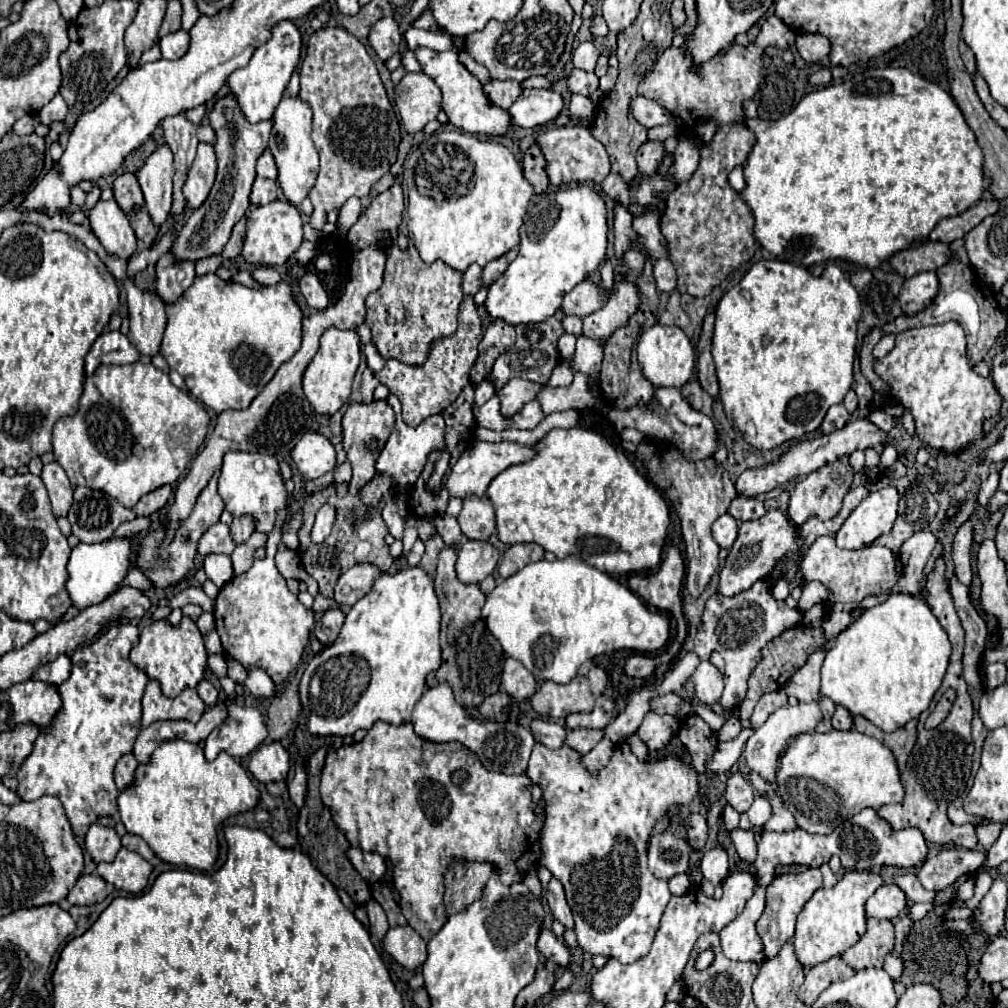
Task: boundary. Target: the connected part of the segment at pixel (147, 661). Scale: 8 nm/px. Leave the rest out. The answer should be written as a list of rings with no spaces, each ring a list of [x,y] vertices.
[[[182,617],[178,627],[172,627],[168,621],[154,621],[142,629],[140,643],[130,651],[130,661],[150,679],[156,679],[166,697],[176,697],[182,689],[196,687],[204,679],[206,649],[202,635],[190,617]]]

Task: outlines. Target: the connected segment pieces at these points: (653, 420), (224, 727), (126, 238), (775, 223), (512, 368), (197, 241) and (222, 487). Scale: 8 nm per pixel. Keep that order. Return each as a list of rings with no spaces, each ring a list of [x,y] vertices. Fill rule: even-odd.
[[[656,387],[654,399],[650,401],[650,405],[632,407],[632,409],[624,409],[624,411],[610,409],[610,421],[616,425],[618,431],[622,431],[624,427],[632,427],[632,429],[638,429],[640,433],[648,435],[650,439],[672,443],[688,459],[694,459],[694,461],[714,455],[714,451],[718,447],[714,419],[704,415],[702,411],[690,407],[690,403],[682,397],[680,389],[676,389],[676,387]]]
[[[230,705],[226,721],[214,729],[204,743],[204,755],[214,761],[220,751],[232,757],[246,757],[268,737],[264,715],[254,707]]]
[[[98,201],[88,211],[90,227],[104,249],[120,259],[130,259],[136,251],[136,235],[116,201]]]
[[[904,67],[866,69],[854,75],[852,79],[808,93],[792,109],[792,113],[788,113],[786,117],[778,121],[760,121],[756,127],[756,145],[744,167],[744,177],[746,177],[746,189],[740,193],[740,197],[750,205],[754,213],[756,239],[772,255],[776,257],[784,255],[788,261],[802,267],[810,267],[826,259],[848,259],[862,267],[870,267],[870,269],[878,267],[888,255],[894,255],[896,251],[910,247],[912,241],[926,239],[940,219],[956,217],[958,213],[964,213],[986,191],[986,177],[982,177],[982,149],[978,149],[974,131],[966,125],[966,119],[960,107],[954,103],[952,95],[946,93],[940,85],[920,75],[914,75]]]
[[[558,311],[558,313],[554,313],[554,317],[548,317],[546,321],[538,323],[538,325],[516,325],[516,343],[496,359],[494,369],[490,373],[490,383],[496,387],[496,391],[500,391],[502,385],[506,385],[506,381],[510,381],[514,377],[536,381],[542,385],[548,383],[552,369],[560,361],[556,343],[558,343],[558,337],[564,333],[562,323],[560,323],[562,317],[564,317],[564,313]]]
[[[226,95],[216,101],[214,109],[208,113],[210,125],[216,131],[216,159],[218,159],[218,175],[216,183],[208,195],[208,199],[190,213],[188,221],[180,229],[170,253],[178,257],[178,261],[198,261],[212,255],[222,253],[224,245],[230,239],[232,227],[244,217],[248,205],[250,205],[250,189],[256,177],[256,159],[262,155],[262,151],[268,147],[268,137],[272,129],[272,121],[262,123],[248,123],[242,115],[242,111],[236,105],[236,99],[232,95]],[[258,131],[258,133],[256,133]],[[254,137],[254,139],[252,139]],[[256,143],[256,145],[252,145]]]
[[[230,451],[224,455],[222,475],[218,479],[218,493],[226,503],[226,509],[234,517],[252,515],[256,521],[256,529],[262,533],[270,533],[278,511],[288,503],[288,495],[284,489],[284,481],[280,477],[280,467],[276,457],[262,453],[242,453]]]

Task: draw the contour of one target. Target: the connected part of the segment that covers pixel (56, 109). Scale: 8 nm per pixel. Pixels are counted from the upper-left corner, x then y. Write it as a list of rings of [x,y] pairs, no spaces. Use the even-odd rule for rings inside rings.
[[[56,95],[48,105],[44,105],[44,107],[42,107],[42,111],[38,113],[38,119],[40,119],[40,123],[42,123],[42,125],[50,127],[52,123],[64,121],[66,113],[68,113],[68,107],[66,107],[64,99],[62,99],[60,95]]]

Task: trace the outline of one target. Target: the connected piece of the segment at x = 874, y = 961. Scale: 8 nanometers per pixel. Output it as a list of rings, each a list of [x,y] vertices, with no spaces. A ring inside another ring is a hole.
[[[868,919],[868,929],[864,937],[850,947],[842,959],[854,967],[860,969],[880,969],[884,965],[886,955],[894,949],[894,925],[888,919]]]

